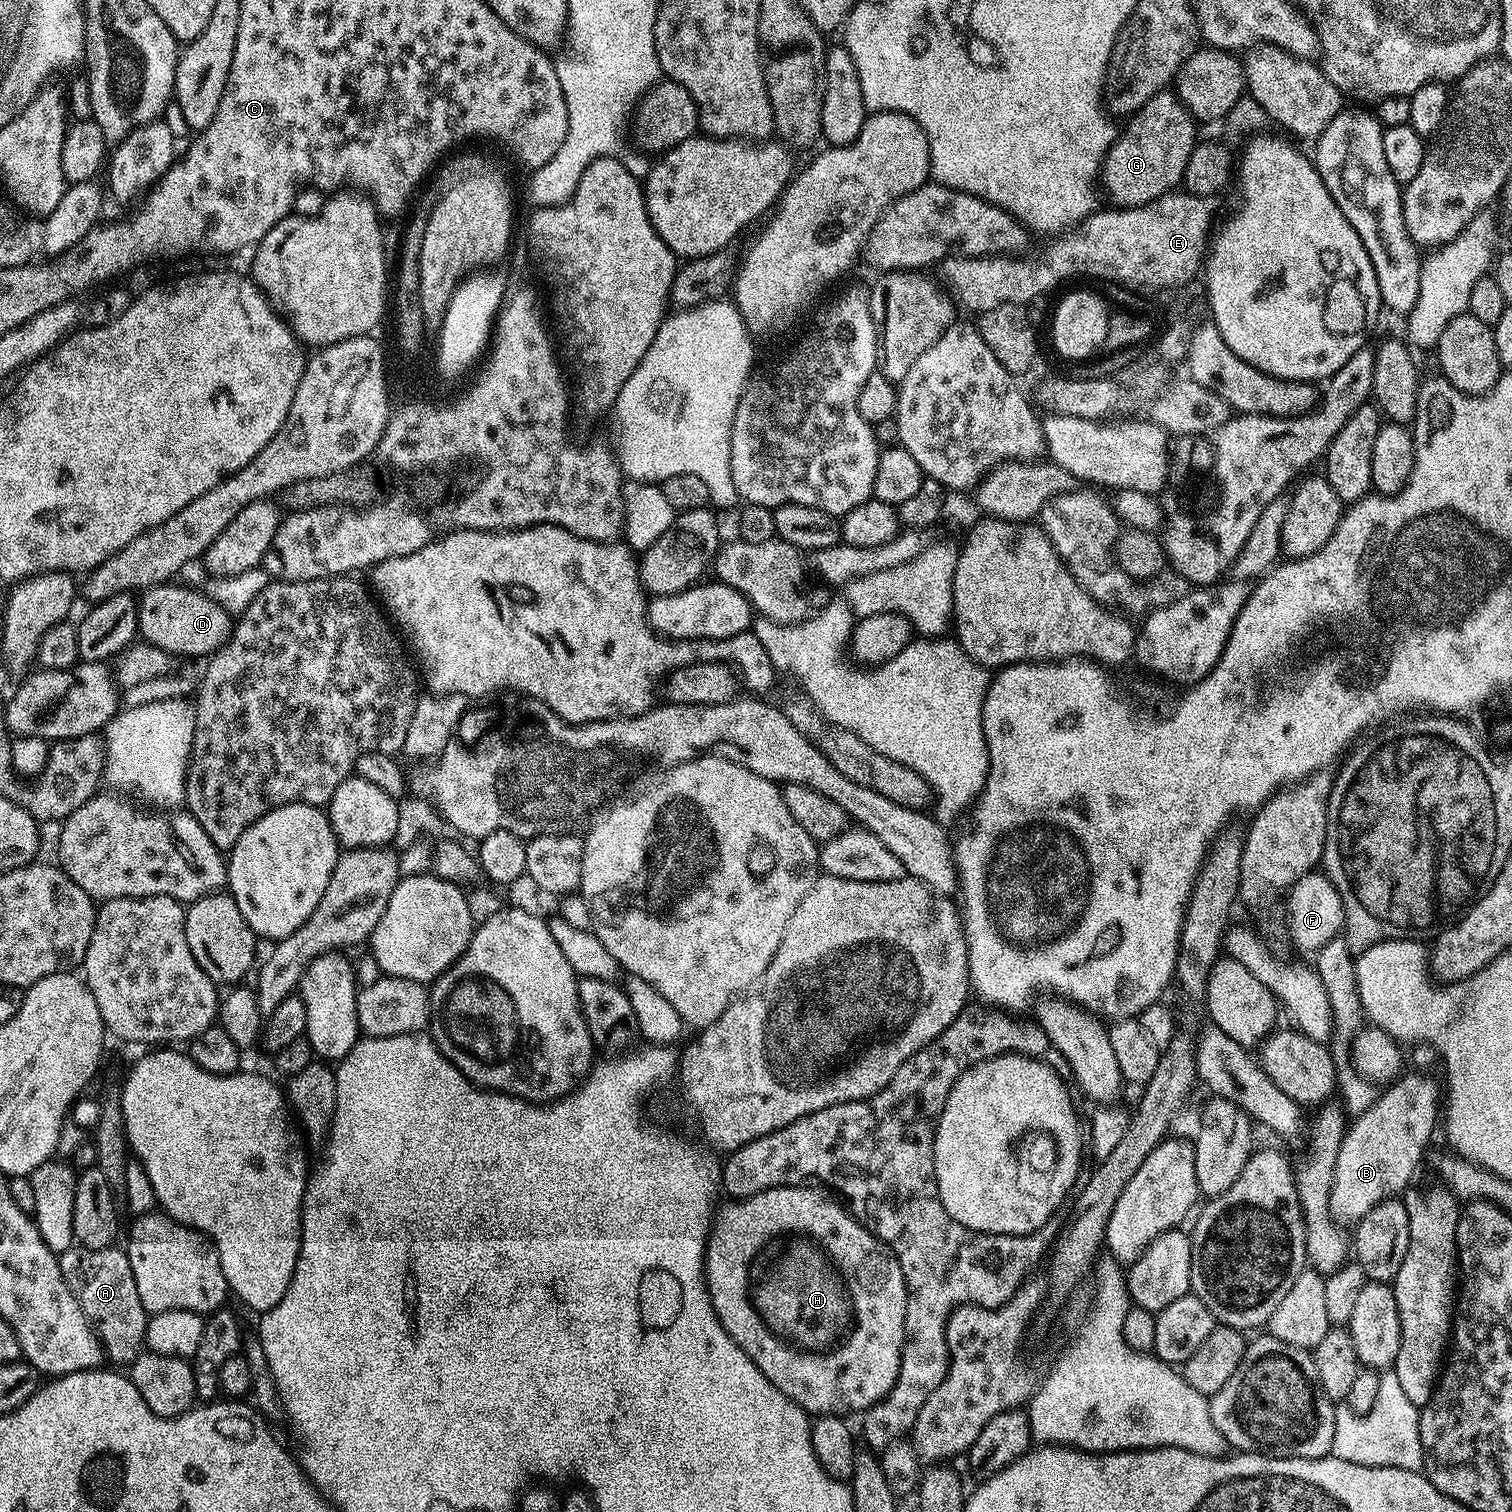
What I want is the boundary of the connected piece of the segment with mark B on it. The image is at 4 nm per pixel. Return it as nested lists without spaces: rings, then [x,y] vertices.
[[[1419,1070],[1410,1072],[1389,1083],[1379,1093],[1374,1104],[1347,1125],[1338,1158],[1334,1162],[1334,1182],[1330,1190],[1332,1218],[1341,1225],[1355,1225],[1357,1220],[1370,1214],[1370,1210],[1374,1210],[1378,1202],[1399,1197],[1413,1183],[1412,1175],[1432,1140],[1432,1131],[1438,1128],[1438,1117],[1442,1112],[1440,1088],[1432,1074]]]

